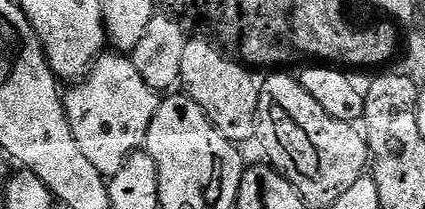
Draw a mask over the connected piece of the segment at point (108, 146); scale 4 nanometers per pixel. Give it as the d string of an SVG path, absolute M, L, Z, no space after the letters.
M116 51L102 52L84 79L64 90L65 114L79 151L105 178L114 177L123 163L144 146L151 119L162 103L158 90L143 83L132 56Z

